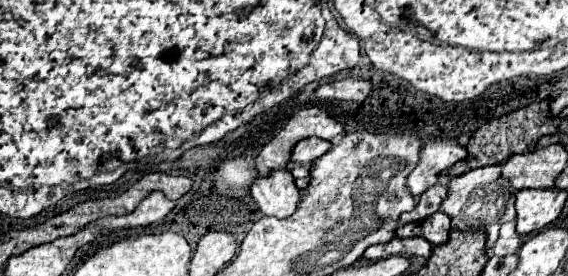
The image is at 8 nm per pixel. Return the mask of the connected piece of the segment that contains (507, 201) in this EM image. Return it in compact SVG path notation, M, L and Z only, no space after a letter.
M500 165L492 167L478 167L460 177L452 177L448 185L448 197L442 201L440 211L444 211L452 219L452 229L458 231L474 231L486 235L486 251L490 251L498 239L500 221L516 219L514 209L514 193L516 189L510 187L506 179L500 175Z

